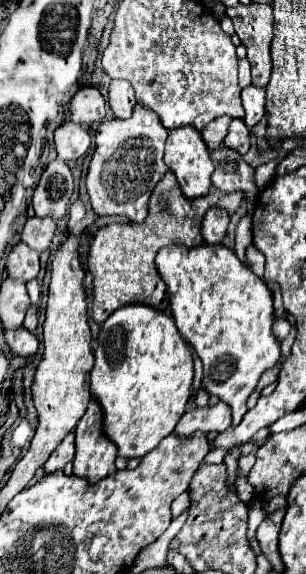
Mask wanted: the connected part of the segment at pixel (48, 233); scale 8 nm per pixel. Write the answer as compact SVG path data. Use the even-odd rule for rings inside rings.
M33 216L27 220L23 232L21 232L21 240L31 246L33 250L37 252L43 252L51 246L51 240L55 236L55 230L57 230L57 224L53 218L39 218L39 216Z

